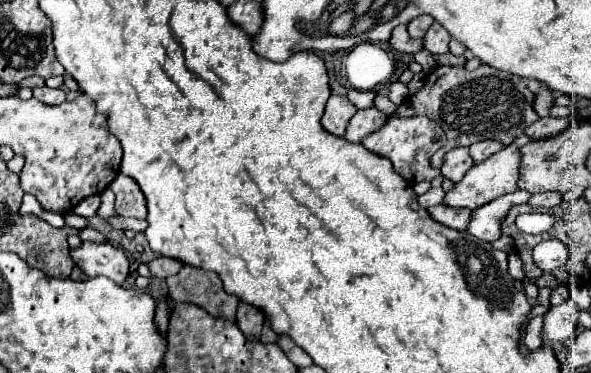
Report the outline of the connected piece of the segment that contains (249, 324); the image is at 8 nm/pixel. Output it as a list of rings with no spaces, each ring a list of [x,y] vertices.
[[[238,304],[238,312],[236,312],[236,324],[242,330],[242,334],[248,340],[260,340],[260,332],[262,332],[262,312],[254,306],[246,306],[246,304]]]

